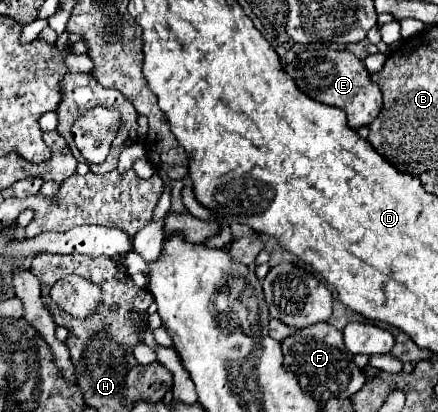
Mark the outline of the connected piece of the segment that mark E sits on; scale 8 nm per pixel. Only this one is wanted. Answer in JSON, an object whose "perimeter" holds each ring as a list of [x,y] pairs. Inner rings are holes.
{"perimeter":[[[305,49],[295,55],[291,63],[285,65],[287,75],[295,81],[295,85],[311,99],[321,101],[325,105],[339,107],[347,113],[347,125],[351,129],[359,129],[363,125],[369,125],[373,119],[377,119],[383,101],[381,101],[381,89],[369,79],[369,73],[361,59],[357,59],[349,51],[335,51],[335,49]]]}

